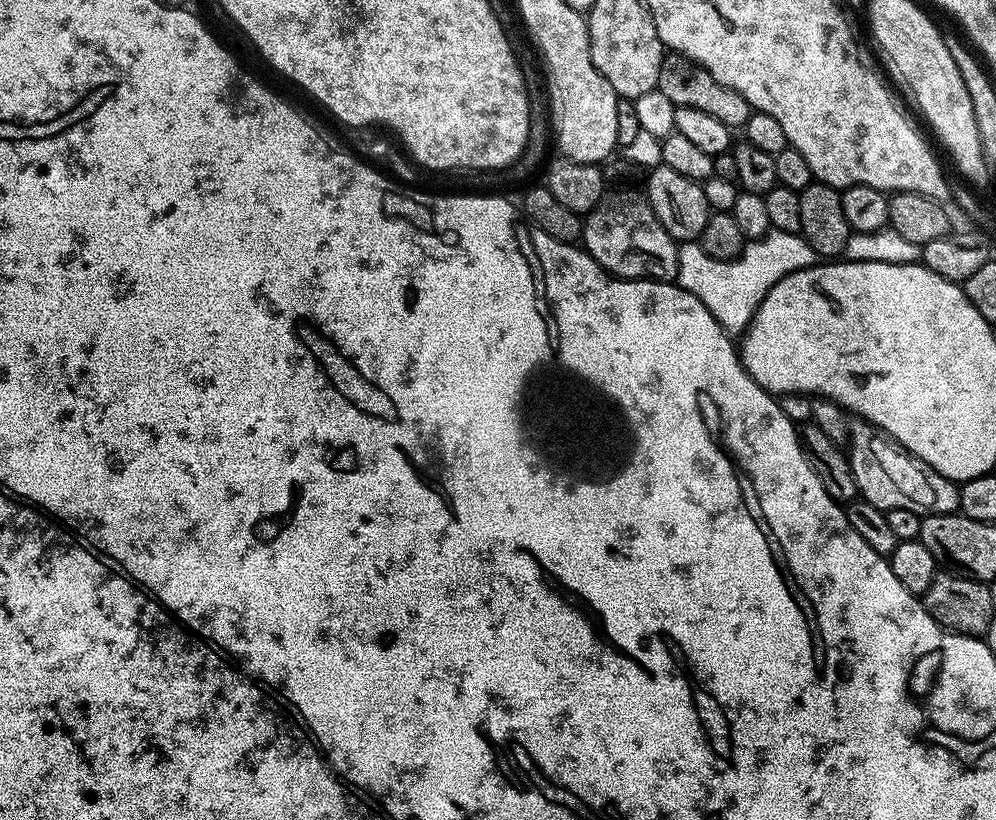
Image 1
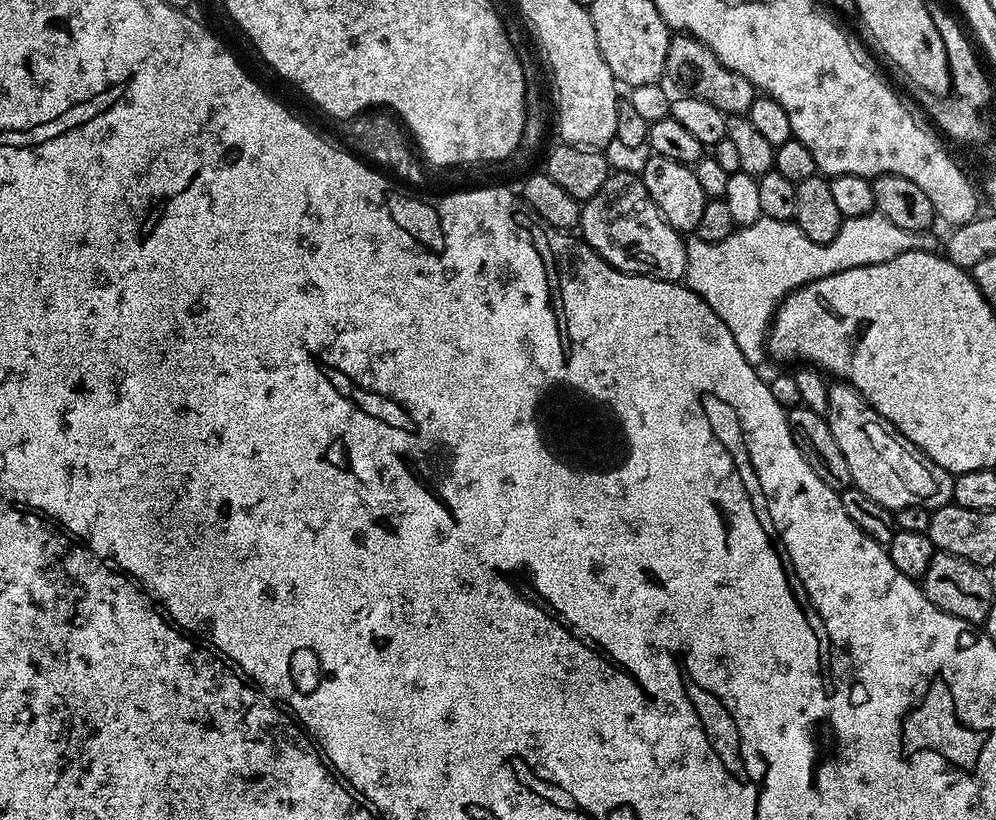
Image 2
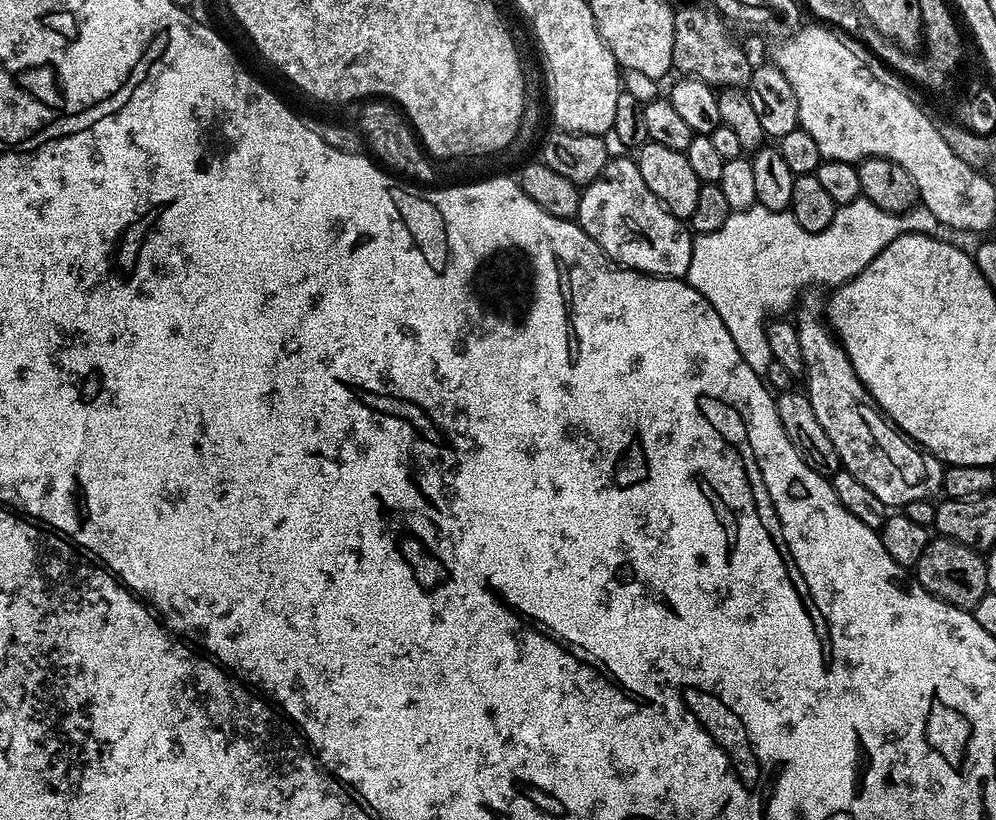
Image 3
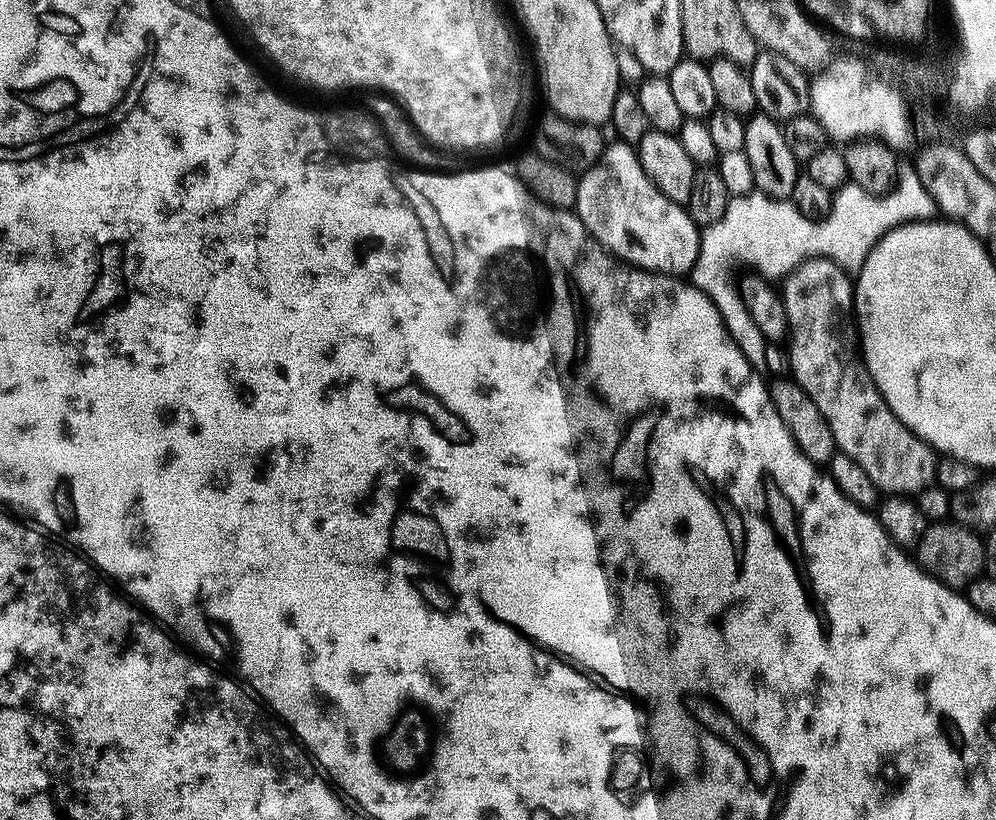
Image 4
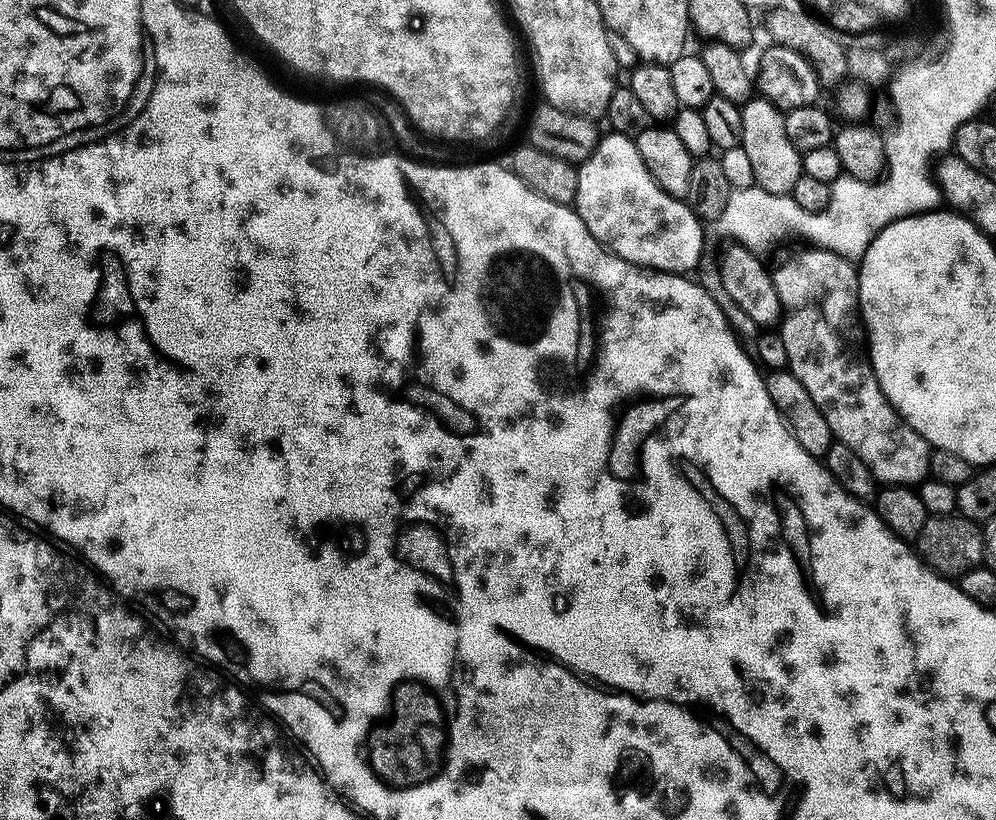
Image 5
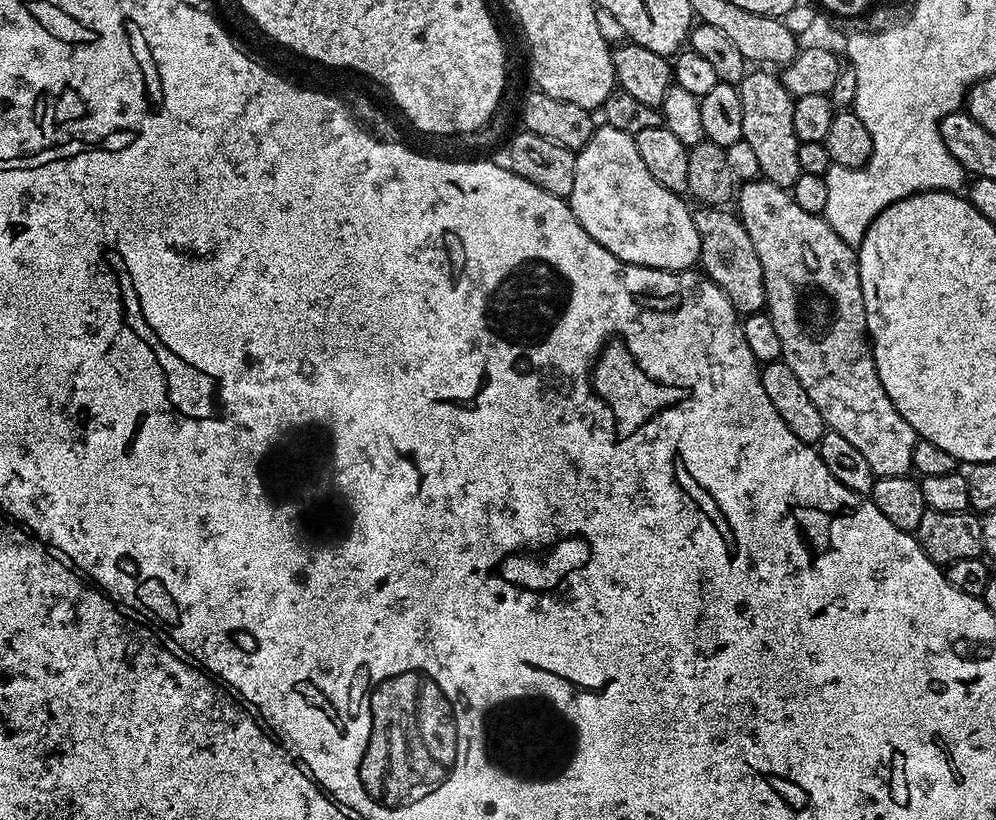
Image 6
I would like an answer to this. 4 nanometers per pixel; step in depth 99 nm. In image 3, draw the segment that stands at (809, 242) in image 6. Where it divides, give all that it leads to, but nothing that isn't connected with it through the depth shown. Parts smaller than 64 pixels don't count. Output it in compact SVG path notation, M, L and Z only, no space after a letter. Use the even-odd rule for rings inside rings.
M808 290L799 297L800 313L794 316L798 342L802 346L804 359L804 374L802 383L810 406L814 406L814 415L818 418L822 430L830 434L830 442L834 442L834 450L838 454L843 471L854 474L862 486L889 506L907 506L915 500L926 500L935 497L935 492L941 491L944 483L945 465L933 452L920 447L908 439L879 408L876 400L866 390L864 383L856 377L854 366L846 354L843 344L834 335L833 329L826 323L826 300L820 297L816 290Z

